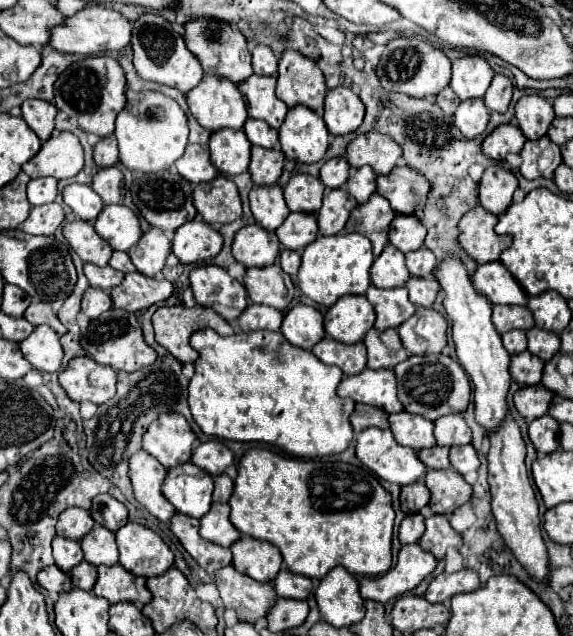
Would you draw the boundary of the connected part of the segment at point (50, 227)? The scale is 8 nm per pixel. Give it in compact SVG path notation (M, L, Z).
M57 202L33 206L29 218L21 224L21 230L27 234L43 234L49 236L57 230L57 226L63 222L65 212Z

